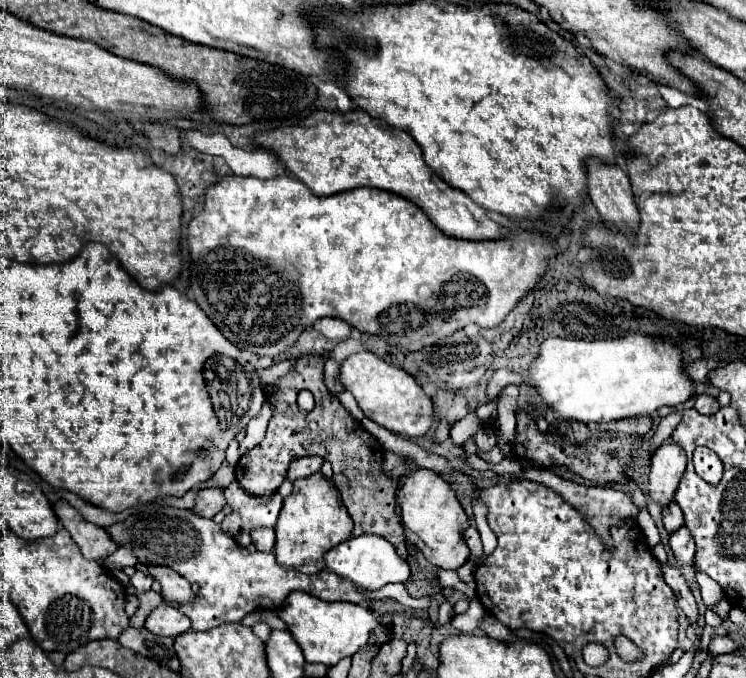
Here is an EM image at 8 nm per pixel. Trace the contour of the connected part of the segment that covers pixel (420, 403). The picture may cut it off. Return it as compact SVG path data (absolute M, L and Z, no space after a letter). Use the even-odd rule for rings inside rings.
M373 352L351 354L341 364L341 382L355 396L363 414L377 422L379 426L407 438L425 436L433 424L433 402L417 384L417 380L407 374L403 368L387 364L383 358Z

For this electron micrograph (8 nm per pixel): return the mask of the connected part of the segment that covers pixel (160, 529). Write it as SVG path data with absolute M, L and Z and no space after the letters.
M157 508L153 512L133 514L125 522L117 522L117 524L109 526L107 532L111 534L111 538L119 546L131 546L133 552L137 554L139 562L143 562L143 564L153 562L153 564L171 566L185 580L199 584L197 600L193 603L178 606L181 612L189 616L191 624L193 624L191 626L193 630L201 630L203 632L203 630L211 630L215 626L221 626L225 622L239 622L245 614L251 614L251 612L257 612L257 610L275 610L275 608L281 606L281 602L293 590L301 590L301 592L313 594L313 596L317 596L321 600L327 600L327 602L355 602L355 604L359 604L361 600L367 598L367 590L365 588L357 588L353 582L349 582L347 578L339 578L331 570L323 570L321 574L307 576L307 574L303 574L299 570L279 566L275 562L275 554L273 552L255 552L255 554L251 554L247 548L239 546L235 542L235 538L225 534L219 524L215 524L213 520L203 518L203 516L199 516L199 514L191 512L191 510Z

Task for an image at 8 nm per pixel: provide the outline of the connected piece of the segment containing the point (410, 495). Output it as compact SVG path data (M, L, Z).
M415 470L401 478L397 490L397 502L401 508L401 522L407 532L417 536L413 544L419 552L437 568L457 570L469 558L469 548L463 540L463 532L469 528L469 516L465 514L453 486L433 470Z

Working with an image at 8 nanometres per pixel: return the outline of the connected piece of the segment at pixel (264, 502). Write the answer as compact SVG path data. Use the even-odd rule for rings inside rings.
M231 482L225 488L225 498L227 504L241 514L243 528L253 530L255 526L275 526L279 510L283 506L283 496L279 492L271 496L253 496L245 492L239 482Z

